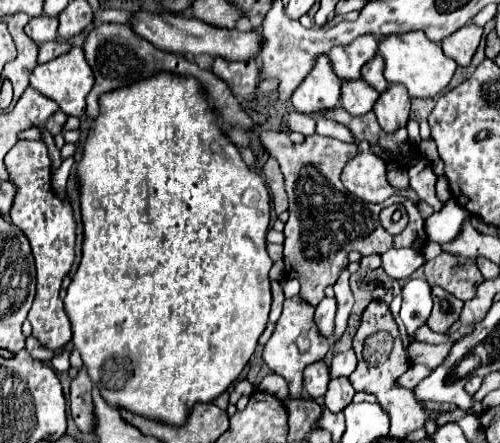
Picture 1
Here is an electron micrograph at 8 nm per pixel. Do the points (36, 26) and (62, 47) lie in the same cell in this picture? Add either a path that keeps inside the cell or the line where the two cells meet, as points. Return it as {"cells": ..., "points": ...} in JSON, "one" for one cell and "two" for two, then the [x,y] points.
{"cells":"two","points":[[38,45],[44,44],[45,42],[58,40],[59,38]]}

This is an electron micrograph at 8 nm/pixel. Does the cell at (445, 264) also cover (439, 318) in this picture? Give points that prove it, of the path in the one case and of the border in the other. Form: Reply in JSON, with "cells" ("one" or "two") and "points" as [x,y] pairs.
{"cells":"two","points":[[432,287],[444,288],[464,303]]}

